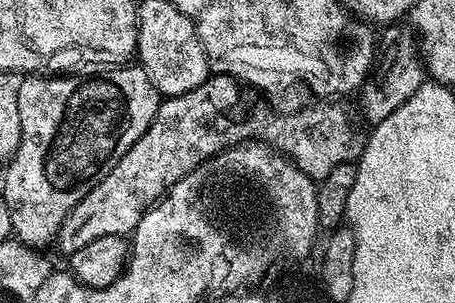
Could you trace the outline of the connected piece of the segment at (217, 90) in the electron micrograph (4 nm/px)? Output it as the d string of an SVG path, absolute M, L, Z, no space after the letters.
M215 74L208 77L197 88L185 92L176 98L163 98L160 101L155 119L149 124L149 128L117 160L113 172L89 192L65 216L65 220L59 229L57 247L63 256L70 256L85 244L92 240L98 240L101 236L131 236L134 235L138 222L145 216L147 210L155 206L165 194L174 188L187 174L193 174L196 169L202 167L208 160L214 159L223 151L243 144L248 140L258 140L266 144L272 150L278 151L299 166L300 170L307 173L311 179L322 180L337 168L337 164L355 162L363 155L363 148L367 145L365 122L360 111L347 100L315 100L312 106L303 106L300 110L291 110L288 114L278 114L271 106L259 102L260 95L250 89L241 88L240 83L230 74Z

